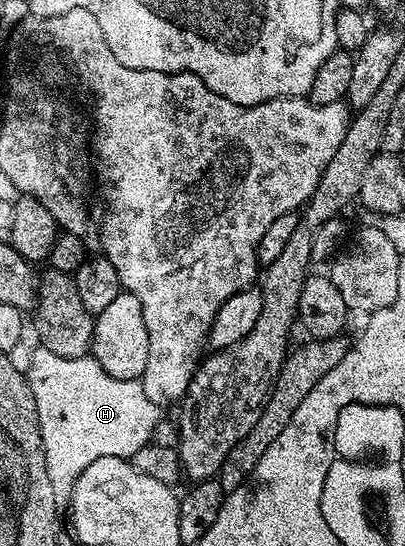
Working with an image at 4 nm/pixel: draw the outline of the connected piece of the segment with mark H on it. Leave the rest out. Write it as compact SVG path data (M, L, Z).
M36 348L31 354L31 363L25 366L27 383L33 392L33 400L37 404L37 416L41 428L41 440L45 452L45 468L49 472L49 484L53 484L56 496L70 495L75 486L77 476L93 464L93 460L101 460L101 456L117 456L130 459L137 448L148 445L153 436L153 428L157 428L161 417L161 407L149 396L145 396L145 388L139 380L117 380L97 364L93 357L66 358L53 356L53 352Z

